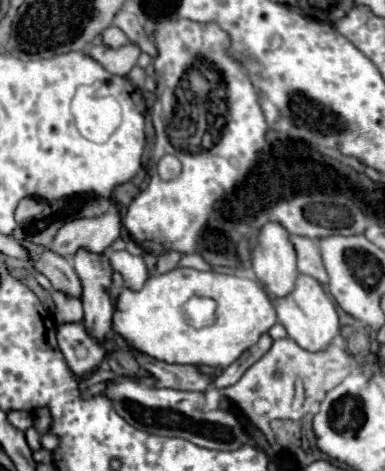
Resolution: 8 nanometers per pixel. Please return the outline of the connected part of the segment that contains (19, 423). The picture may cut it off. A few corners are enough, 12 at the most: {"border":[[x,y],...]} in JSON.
{"border":[[8,412],[8,422],[18,430],[34,424],[28,412]]}

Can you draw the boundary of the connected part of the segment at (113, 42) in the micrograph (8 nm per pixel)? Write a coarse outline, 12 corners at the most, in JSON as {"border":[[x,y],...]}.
{"border":[[110,26],[102,34],[102,42],[110,48],[128,44],[124,32]]}

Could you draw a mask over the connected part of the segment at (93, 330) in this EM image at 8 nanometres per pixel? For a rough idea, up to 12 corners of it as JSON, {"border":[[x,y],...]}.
{"border":[[80,248],[72,264],[82,282],[84,328],[112,334],[114,268],[106,254]]}

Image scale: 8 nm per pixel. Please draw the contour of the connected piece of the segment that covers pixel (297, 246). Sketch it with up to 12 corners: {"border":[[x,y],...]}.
{"border":[[290,236],[298,256],[298,272],[326,284],[320,244]]}

